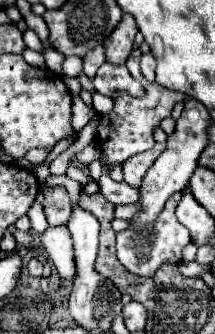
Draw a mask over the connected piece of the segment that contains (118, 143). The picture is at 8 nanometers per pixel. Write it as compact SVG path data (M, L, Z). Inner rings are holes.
M134 48L128 62L126 62L130 74L142 82L144 90L146 90L146 96L142 98L132 98L132 96L126 96L126 94L118 94L114 96L114 110L110 112L110 116L100 116L100 124L98 124L98 144L106 156L106 160L110 162L110 168L118 162L124 162L128 160L130 156L138 154L138 152L144 152L148 148L152 148L154 144L154 128L160 126L160 122L164 118L170 116L172 108L178 104L178 102L184 102L186 96L182 92L174 92L174 90L168 90L168 88L162 88L158 86L156 82L148 82L142 72L140 72L140 50Z

